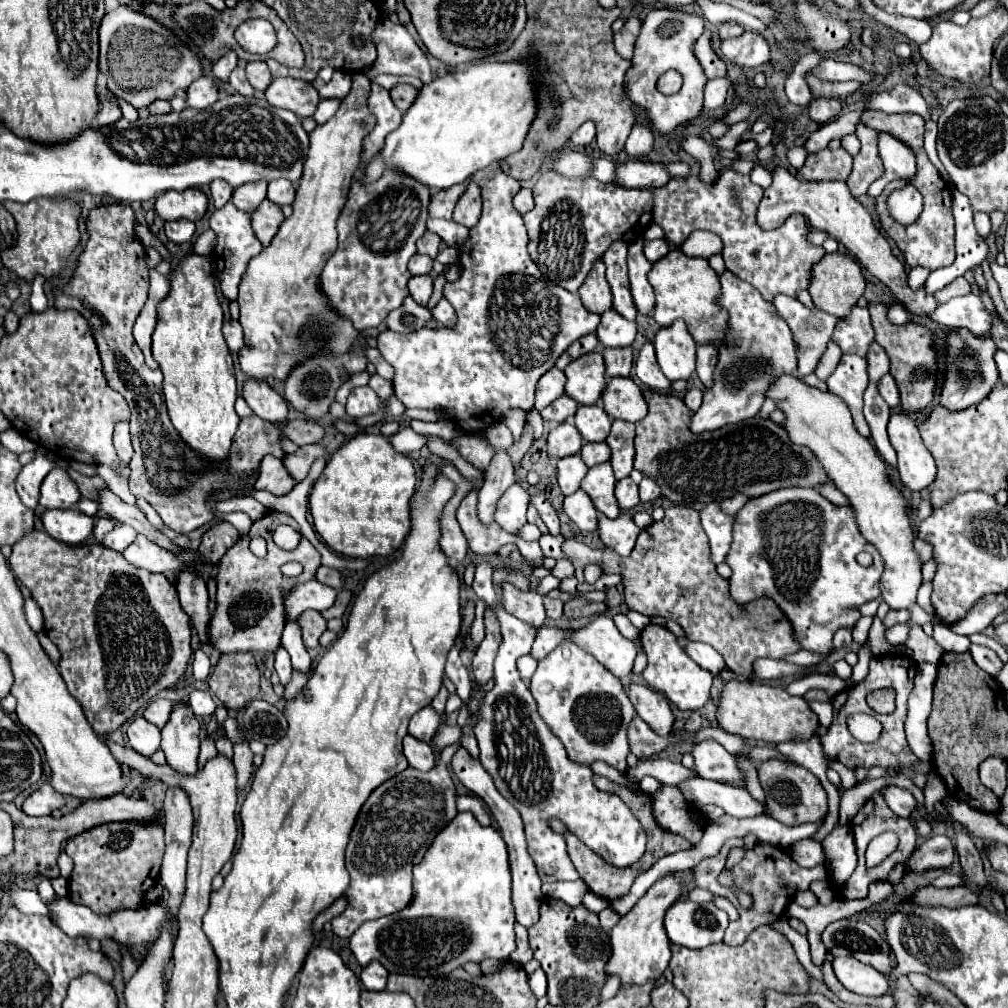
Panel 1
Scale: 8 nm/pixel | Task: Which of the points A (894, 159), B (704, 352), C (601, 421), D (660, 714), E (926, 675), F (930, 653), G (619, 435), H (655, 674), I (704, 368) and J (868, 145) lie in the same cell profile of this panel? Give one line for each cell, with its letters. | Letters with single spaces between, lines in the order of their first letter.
A
B I
C
D
E
F
G
H
J

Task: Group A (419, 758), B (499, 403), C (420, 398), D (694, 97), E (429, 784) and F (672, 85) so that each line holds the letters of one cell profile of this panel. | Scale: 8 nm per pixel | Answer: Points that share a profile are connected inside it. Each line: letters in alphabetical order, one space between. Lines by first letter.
A
B C
D
E
F

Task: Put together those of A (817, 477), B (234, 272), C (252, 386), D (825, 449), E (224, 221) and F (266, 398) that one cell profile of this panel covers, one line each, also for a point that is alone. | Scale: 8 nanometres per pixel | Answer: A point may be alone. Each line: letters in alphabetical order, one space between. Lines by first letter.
A
B E
C F
D

